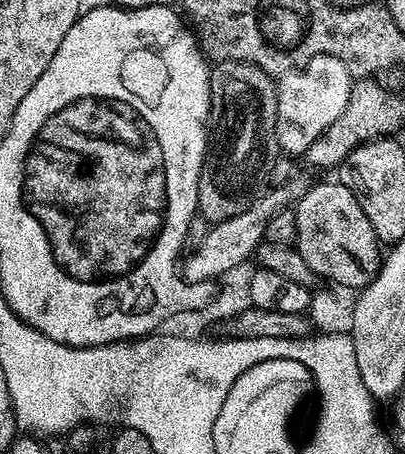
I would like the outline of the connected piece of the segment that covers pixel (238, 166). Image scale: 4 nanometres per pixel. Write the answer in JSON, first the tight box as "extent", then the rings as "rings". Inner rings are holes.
{"extent":[198,59,277,225],"rings":[[[225,59],[211,67],[211,120],[198,202],[198,214],[211,225],[244,211],[267,187],[270,165],[277,158],[276,86],[272,76],[252,63]]]}

